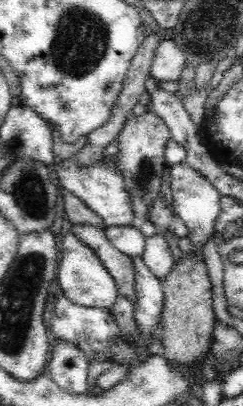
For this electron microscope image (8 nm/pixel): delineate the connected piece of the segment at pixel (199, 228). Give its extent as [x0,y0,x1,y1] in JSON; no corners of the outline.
[169,160,220,254]

